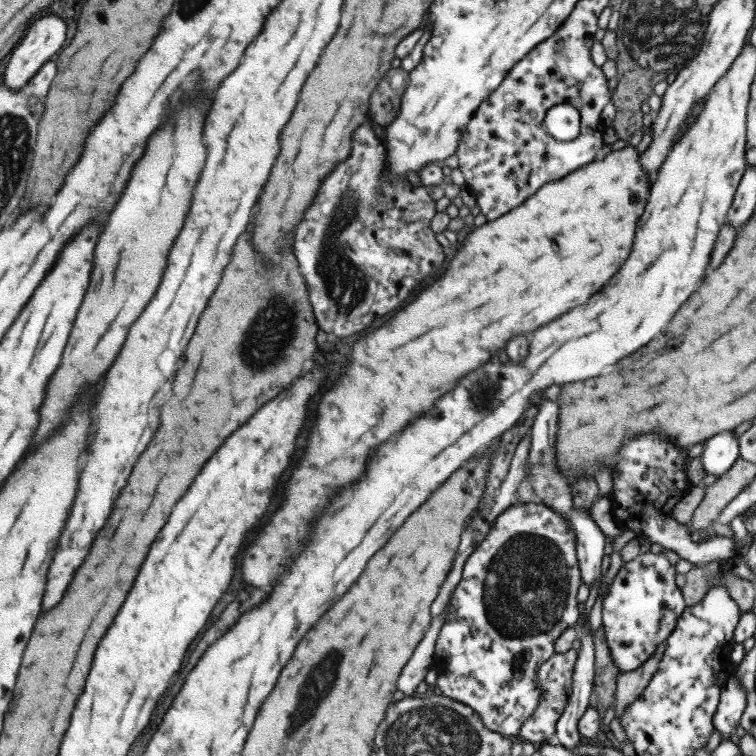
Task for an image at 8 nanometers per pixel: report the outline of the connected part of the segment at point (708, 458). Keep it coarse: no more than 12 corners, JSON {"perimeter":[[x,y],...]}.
{"perimeter":[[733,431],[711,436],[701,464],[721,476],[739,458]]}

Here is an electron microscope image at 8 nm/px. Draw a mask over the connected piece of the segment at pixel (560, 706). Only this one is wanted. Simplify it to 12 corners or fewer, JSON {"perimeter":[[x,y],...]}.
{"perimeter":[[577,651],[553,653],[536,672],[537,708],[518,735],[551,741],[568,701]]}

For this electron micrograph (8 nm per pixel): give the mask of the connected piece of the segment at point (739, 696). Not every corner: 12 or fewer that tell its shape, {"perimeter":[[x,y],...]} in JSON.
{"perimeter":[[728,676],[712,718],[721,740],[735,733],[746,705],[740,682]]}

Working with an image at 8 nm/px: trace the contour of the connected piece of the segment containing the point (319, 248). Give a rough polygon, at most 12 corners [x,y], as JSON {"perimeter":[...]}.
{"perimeter":[[367,123],[293,250],[318,330],[393,312],[443,264],[424,185]]}

